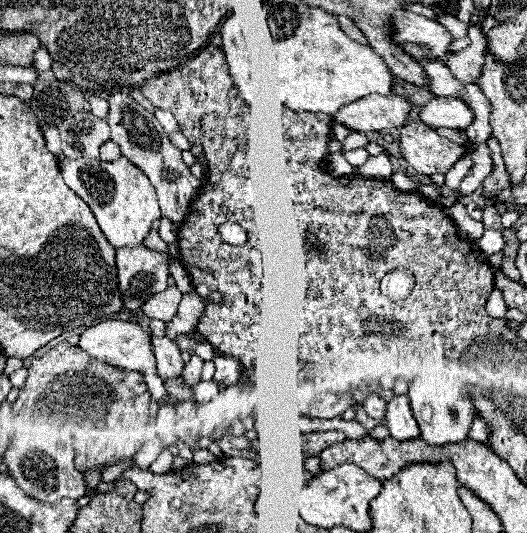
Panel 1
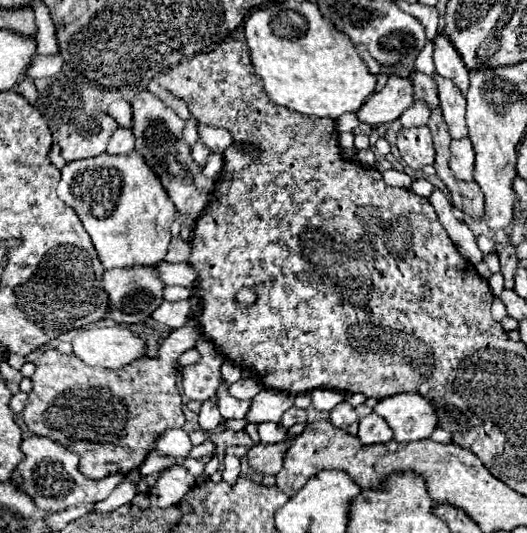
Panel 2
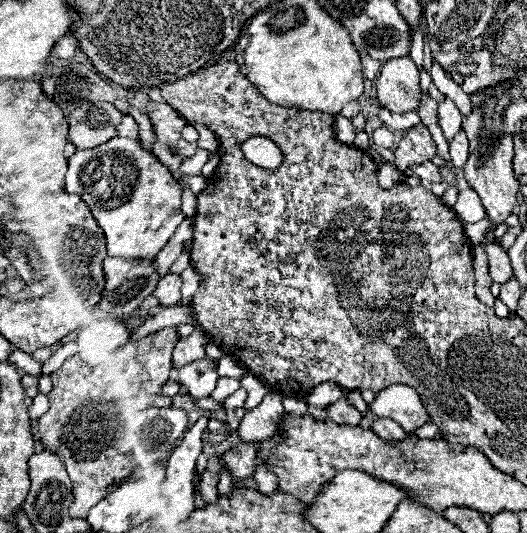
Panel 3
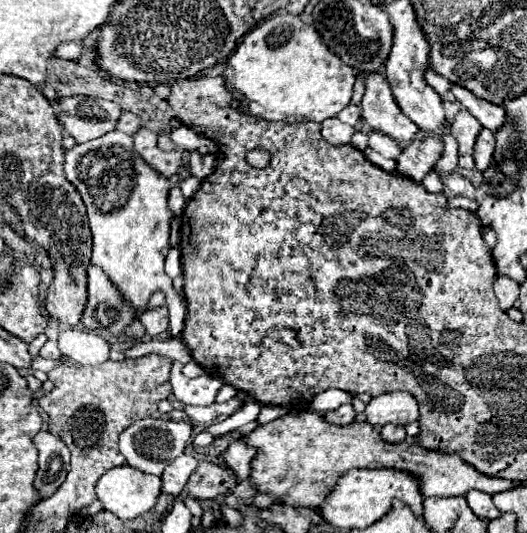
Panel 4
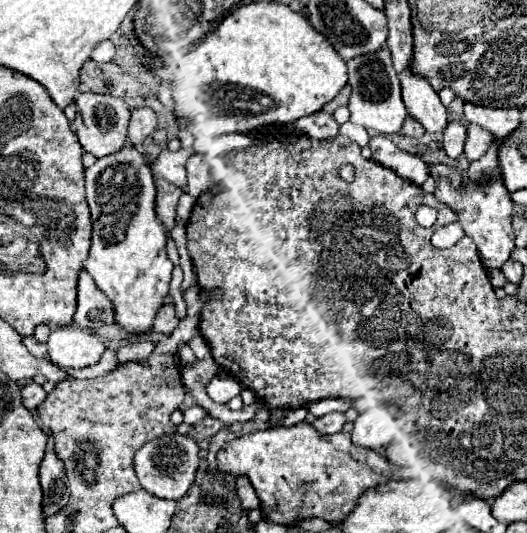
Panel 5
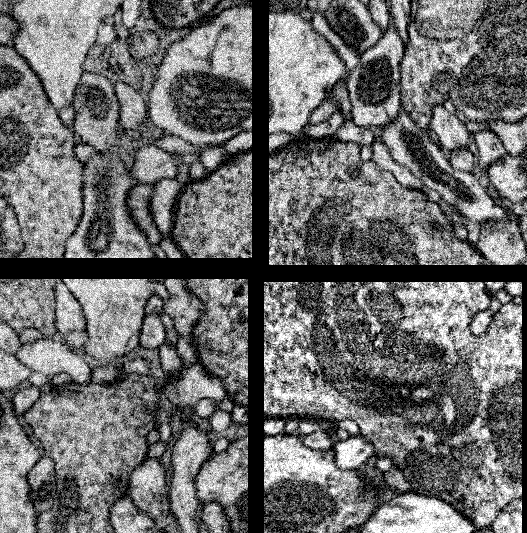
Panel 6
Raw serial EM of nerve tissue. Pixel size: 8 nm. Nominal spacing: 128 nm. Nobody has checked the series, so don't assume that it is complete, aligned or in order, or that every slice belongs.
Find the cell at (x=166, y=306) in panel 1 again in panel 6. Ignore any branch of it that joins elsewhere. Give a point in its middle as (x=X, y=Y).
(x=153, y=336)

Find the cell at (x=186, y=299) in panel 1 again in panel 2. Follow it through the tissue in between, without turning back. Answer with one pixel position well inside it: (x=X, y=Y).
(x=100, y=415)

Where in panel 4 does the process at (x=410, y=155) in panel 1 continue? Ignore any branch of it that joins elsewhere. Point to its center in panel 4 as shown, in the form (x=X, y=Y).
(x=419, y=160)

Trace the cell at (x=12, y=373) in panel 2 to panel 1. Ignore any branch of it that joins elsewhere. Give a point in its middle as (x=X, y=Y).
(x=1, y=387)

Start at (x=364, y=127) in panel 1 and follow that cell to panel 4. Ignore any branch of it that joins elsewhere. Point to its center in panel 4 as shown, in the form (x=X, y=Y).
(x=405, y=67)

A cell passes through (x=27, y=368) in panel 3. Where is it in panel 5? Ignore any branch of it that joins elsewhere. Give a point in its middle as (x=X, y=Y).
(x=109, y=363)

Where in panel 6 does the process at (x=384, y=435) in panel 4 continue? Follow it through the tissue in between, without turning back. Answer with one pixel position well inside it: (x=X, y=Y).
(x=395, y=481)

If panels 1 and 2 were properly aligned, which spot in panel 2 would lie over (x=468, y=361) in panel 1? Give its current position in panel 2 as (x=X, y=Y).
(x=469, y=368)

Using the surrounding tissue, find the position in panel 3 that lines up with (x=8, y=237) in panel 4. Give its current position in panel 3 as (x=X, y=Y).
(x=18, y=257)

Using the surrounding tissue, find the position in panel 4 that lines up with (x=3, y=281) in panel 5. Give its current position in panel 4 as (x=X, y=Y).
(x=0, y=279)

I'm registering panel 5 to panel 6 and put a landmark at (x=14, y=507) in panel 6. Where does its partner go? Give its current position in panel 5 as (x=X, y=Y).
(x=29, y=505)

